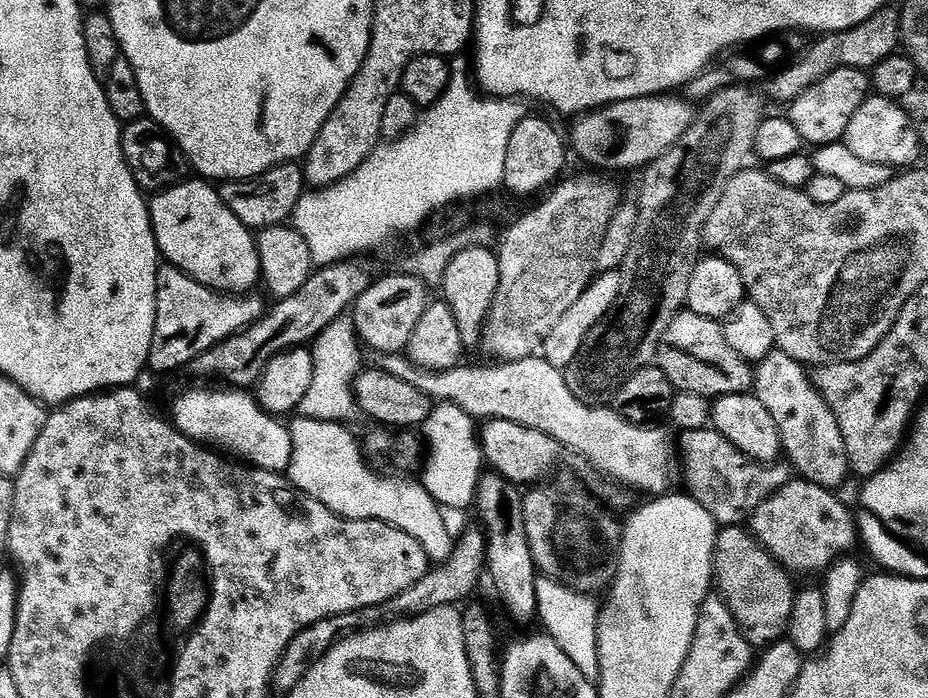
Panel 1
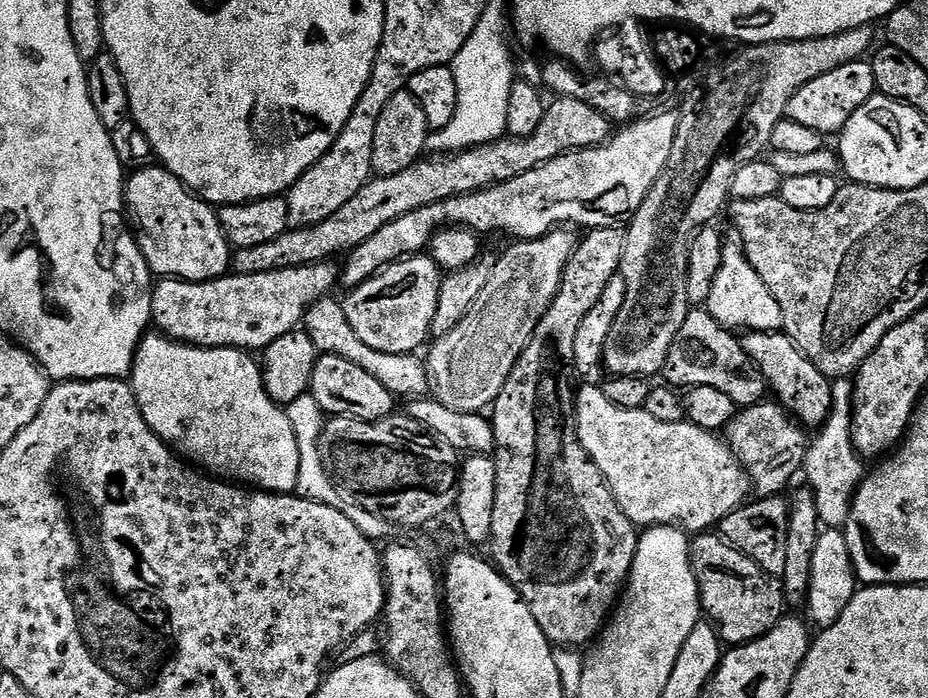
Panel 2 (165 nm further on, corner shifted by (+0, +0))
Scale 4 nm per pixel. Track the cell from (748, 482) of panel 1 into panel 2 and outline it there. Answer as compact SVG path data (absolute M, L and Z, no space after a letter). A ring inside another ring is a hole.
M768 403L747 405L724 429L724 441L743 466L759 499L785 491L788 482L803 469L808 447L805 429L779 403Z

